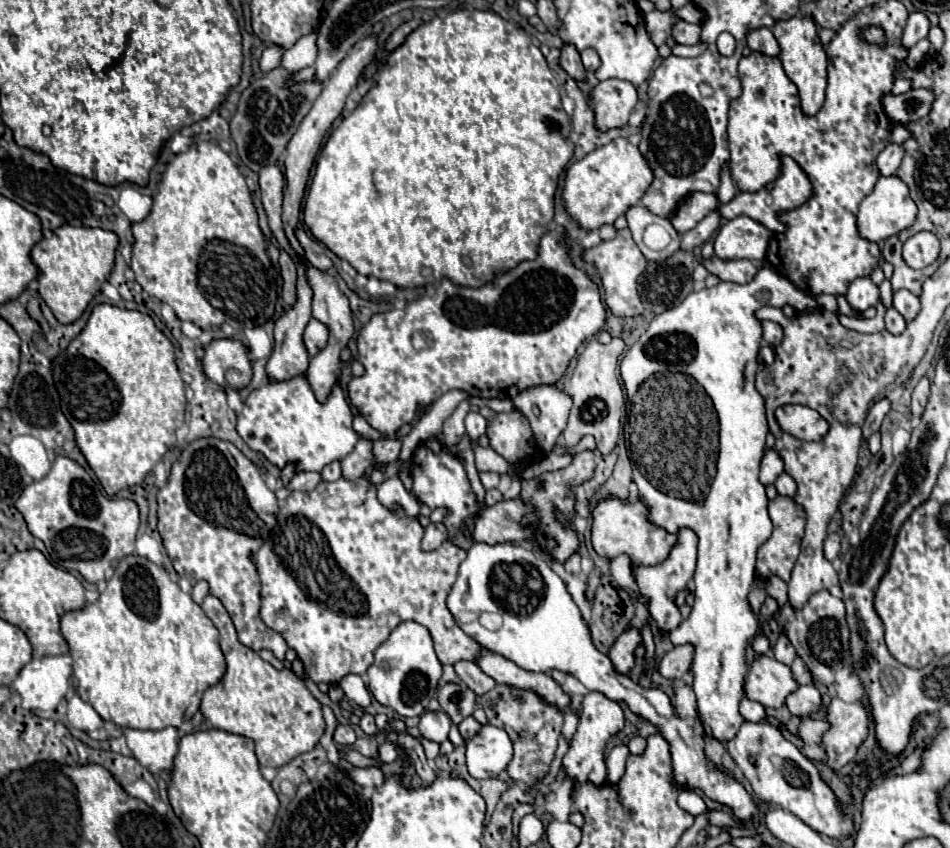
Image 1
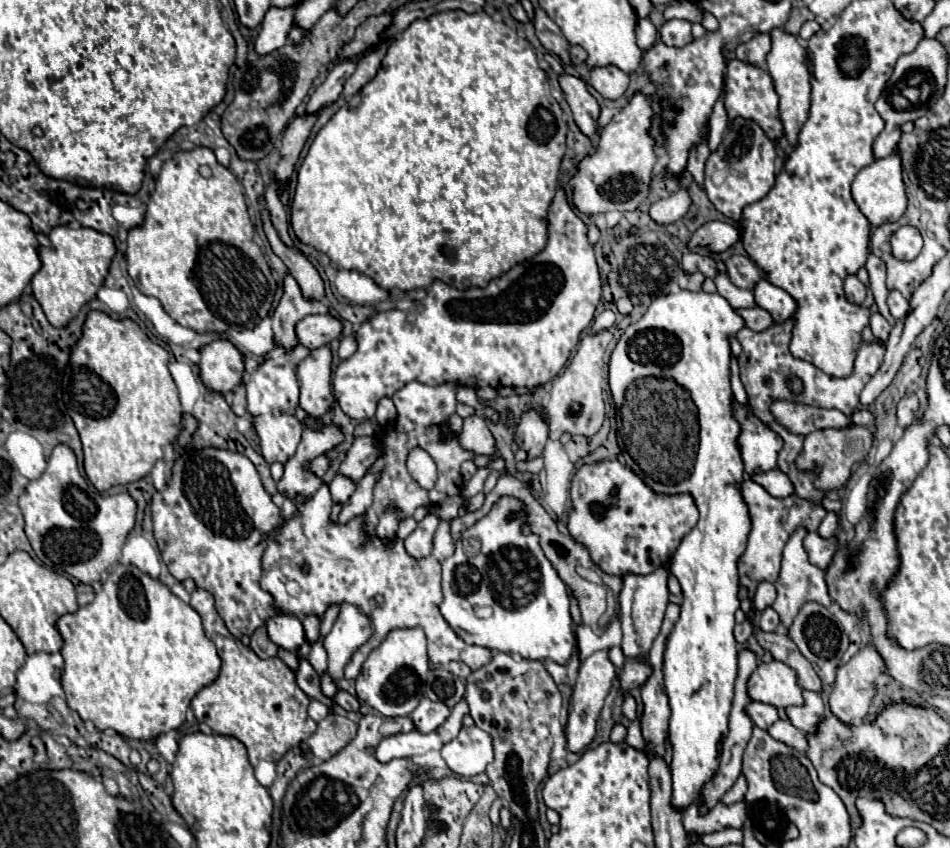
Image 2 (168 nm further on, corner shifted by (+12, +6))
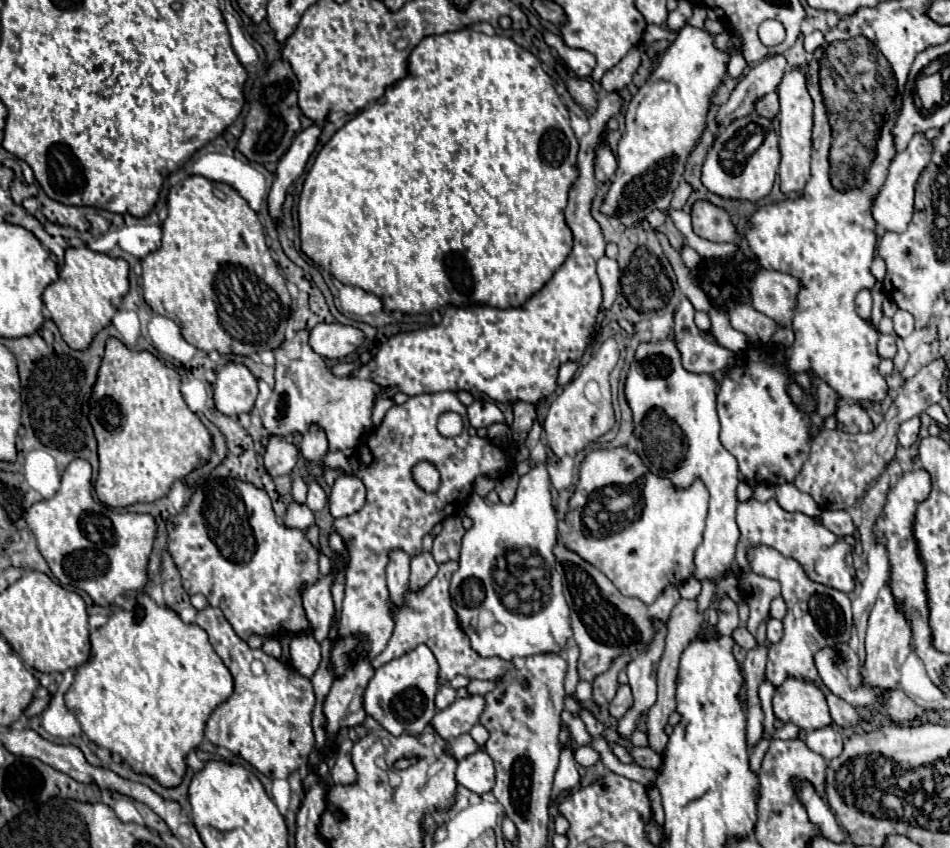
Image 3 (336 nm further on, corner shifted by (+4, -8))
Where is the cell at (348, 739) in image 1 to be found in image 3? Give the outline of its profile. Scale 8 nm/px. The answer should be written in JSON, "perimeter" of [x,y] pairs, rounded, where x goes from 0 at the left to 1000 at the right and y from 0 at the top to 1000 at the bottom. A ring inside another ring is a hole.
{"perimeter":[[[361,870],[355,884],[355,894],[353,894],[353,903],[348,906],[348,920],[351,925],[374,925],[376,920],[376,910],[369,901],[369,882],[372,875],[367,870]]]}

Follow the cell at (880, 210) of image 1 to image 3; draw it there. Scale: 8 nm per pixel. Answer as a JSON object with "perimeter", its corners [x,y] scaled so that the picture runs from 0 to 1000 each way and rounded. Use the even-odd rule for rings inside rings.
{"perimeter":[[[969,156],[963,158],[957,167],[957,172],[951,179],[944,179],[938,198],[936,198],[936,208],[927,222],[927,226],[923,229],[921,238],[919,238],[919,257],[923,259],[925,267],[929,267],[932,271],[940,271],[940,274],[948,274],[955,269],[955,264],[959,262],[961,255],[961,229],[963,229],[963,217],[967,205],[974,200],[974,196],[980,191],[980,182],[982,182],[982,170],[980,165],[976,165]]]}

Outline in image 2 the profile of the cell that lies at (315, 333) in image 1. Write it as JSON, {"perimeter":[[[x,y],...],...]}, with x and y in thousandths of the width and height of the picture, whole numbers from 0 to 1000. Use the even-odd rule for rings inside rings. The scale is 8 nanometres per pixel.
{"perimeter":[[[325,370],[319,377],[315,377],[311,384],[315,403],[325,413],[351,403],[357,396],[357,392],[359,392],[359,380],[346,370]]]}

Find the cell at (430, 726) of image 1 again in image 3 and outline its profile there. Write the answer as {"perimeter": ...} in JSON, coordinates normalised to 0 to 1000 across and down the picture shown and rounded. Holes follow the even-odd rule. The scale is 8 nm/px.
{"perimeter":[[[492,821],[492,823],[481,823],[477,833],[464,837],[456,847],[456,856],[462,863],[464,870],[475,873],[483,866],[494,863],[502,851],[504,844],[511,835],[511,821]]]}

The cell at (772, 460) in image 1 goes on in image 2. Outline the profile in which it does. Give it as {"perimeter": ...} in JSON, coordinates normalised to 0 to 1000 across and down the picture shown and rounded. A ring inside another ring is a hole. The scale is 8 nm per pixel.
{"perimeter":[[[774,474],[774,491],[780,500],[778,528],[786,559],[799,559],[818,552],[818,533],[824,526],[824,519],[801,495],[795,493],[793,486],[778,479]]]}

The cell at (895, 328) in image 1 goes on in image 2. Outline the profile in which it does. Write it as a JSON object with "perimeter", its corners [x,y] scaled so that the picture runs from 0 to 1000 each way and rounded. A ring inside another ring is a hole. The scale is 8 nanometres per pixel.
{"perimeter":[[[927,368],[917,370],[917,380],[915,380],[915,384],[917,384],[919,396],[921,396],[923,401],[927,401],[927,403],[934,401],[934,396],[936,396],[936,392],[938,392],[938,382],[927,373]]]}

